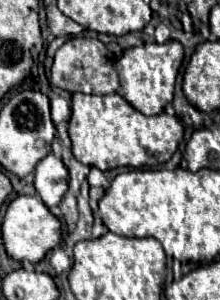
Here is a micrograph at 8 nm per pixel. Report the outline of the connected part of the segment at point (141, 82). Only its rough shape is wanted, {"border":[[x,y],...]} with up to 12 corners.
{"border":[[178,41],[130,47],[116,61],[120,95],[142,115],[174,97]]}

